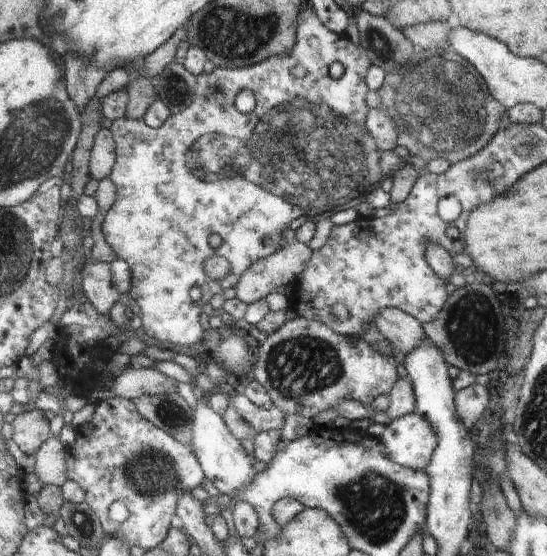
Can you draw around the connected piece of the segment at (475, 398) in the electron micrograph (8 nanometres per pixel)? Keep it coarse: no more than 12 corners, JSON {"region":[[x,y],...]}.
{"region":[[473,383],[456,391],[456,409],[469,430],[487,408],[489,393]]}

